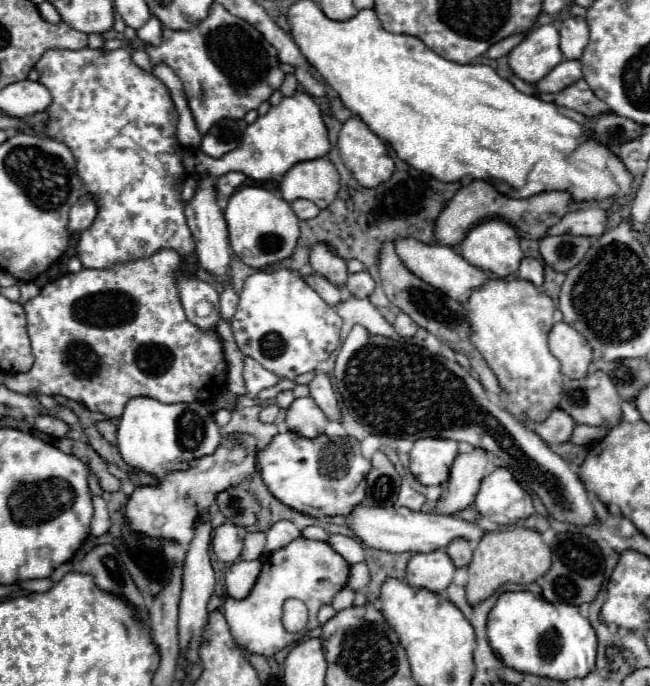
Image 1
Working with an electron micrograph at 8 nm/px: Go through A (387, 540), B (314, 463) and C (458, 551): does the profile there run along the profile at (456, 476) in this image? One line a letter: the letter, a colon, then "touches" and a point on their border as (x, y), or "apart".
A: touches (446, 514)
B: apart
C: apart

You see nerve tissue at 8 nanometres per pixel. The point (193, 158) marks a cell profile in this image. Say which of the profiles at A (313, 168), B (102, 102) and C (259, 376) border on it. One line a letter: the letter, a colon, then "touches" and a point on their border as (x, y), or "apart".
A: touches (296, 163)
B: touches (182, 164)
C: apart

